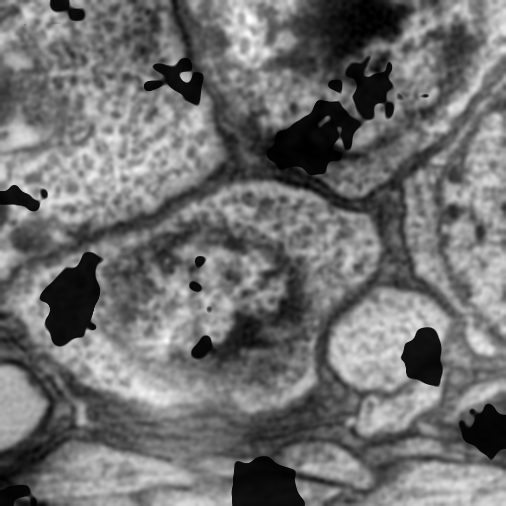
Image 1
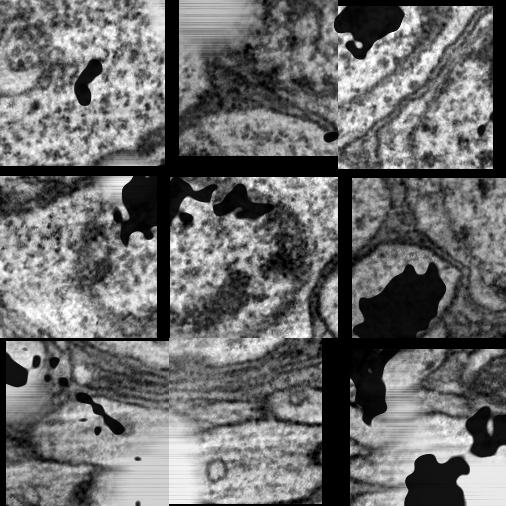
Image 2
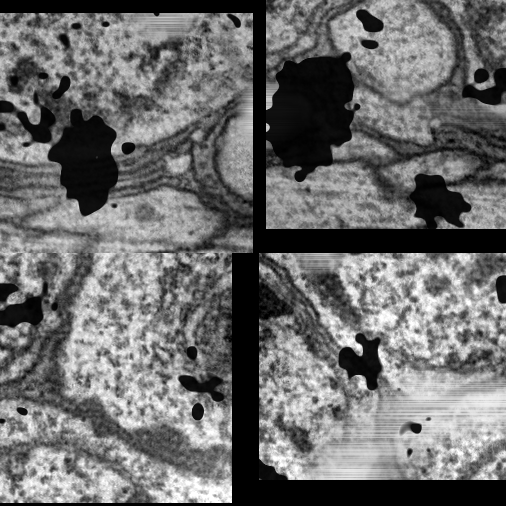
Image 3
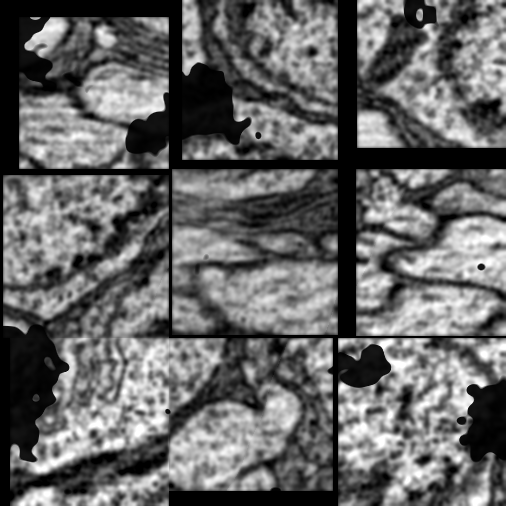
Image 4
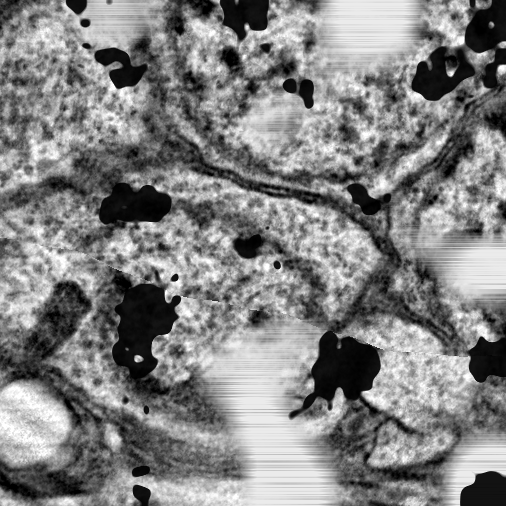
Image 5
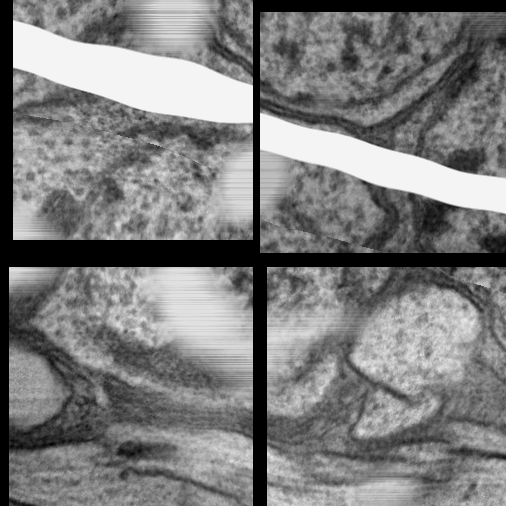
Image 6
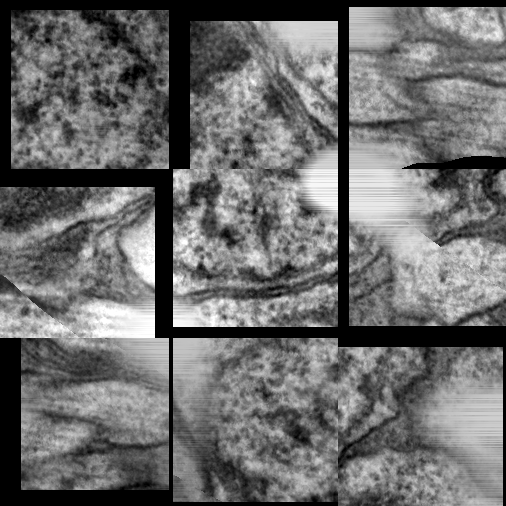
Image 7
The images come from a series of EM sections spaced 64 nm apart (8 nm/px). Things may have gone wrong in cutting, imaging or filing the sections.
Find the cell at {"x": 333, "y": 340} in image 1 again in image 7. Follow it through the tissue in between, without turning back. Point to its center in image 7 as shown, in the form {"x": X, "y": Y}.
{"x": 444, "y": 268}

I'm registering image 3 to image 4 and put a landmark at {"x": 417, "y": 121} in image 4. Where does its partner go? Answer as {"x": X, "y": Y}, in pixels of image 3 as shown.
{"x": 204, "y": 122}

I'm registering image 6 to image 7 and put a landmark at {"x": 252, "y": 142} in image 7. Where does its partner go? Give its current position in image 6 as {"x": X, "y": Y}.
{"x": 485, "y": 124}

